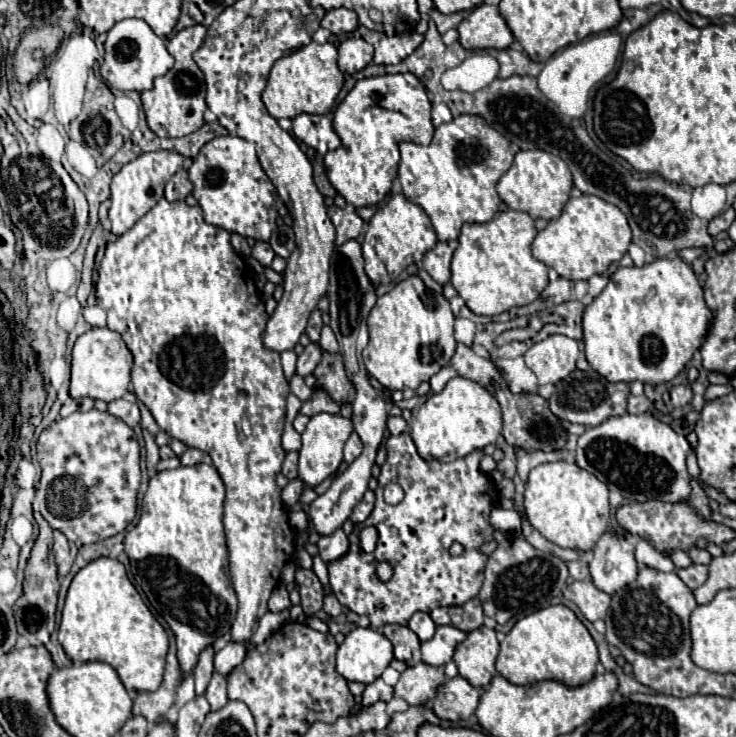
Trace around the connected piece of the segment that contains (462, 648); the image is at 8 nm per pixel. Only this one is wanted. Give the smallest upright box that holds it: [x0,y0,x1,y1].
[453,626,499,688]

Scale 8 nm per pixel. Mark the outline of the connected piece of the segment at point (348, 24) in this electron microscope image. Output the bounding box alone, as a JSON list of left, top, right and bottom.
[321,8,357,36]

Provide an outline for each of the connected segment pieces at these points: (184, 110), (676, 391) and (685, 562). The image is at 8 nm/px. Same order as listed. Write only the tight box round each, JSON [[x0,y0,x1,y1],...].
[[141,24,207,138],[671,384,693,408],[667,548,691,566]]

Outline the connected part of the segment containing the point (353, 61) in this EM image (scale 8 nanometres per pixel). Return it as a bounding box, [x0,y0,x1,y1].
[339,38,373,74]

